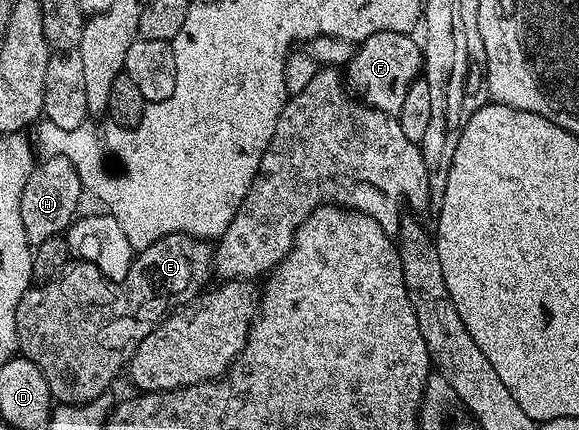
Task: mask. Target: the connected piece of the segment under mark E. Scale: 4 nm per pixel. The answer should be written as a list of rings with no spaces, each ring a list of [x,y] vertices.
[[[173,233],[172,235],[164,235],[160,239],[156,239],[156,243],[152,243],[147,249],[141,250],[135,256],[134,261],[130,265],[128,275],[122,281],[108,281],[102,276],[102,272],[95,265],[87,261],[78,261],[71,264],[66,272],[60,274],[54,281],[43,281],[41,283],[31,284],[29,289],[24,291],[24,295],[20,299],[20,303],[16,307],[16,335],[18,336],[18,353],[23,357],[27,357],[32,363],[36,363],[36,367],[40,367],[40,375],[44,375],[44,383],[48,383],[48,391],[51,398],[59,406],[63,405],[86,405],[90,401],[95,401],[100,395],[104,395],[111,388],[109,385],[118,377],[118,372],[125,370],[129,366],[132,355],[136,351],[136,347],[140,347],[140,343],[148,335],[152,335],[159,324],[173,312],[181,310],[183,307],[189,306],[207,288],[206,280],[212,277],[212,266],[214,264],[214,249],[211,242],[203,241],[201,237],[189,237],[187,233]]]

